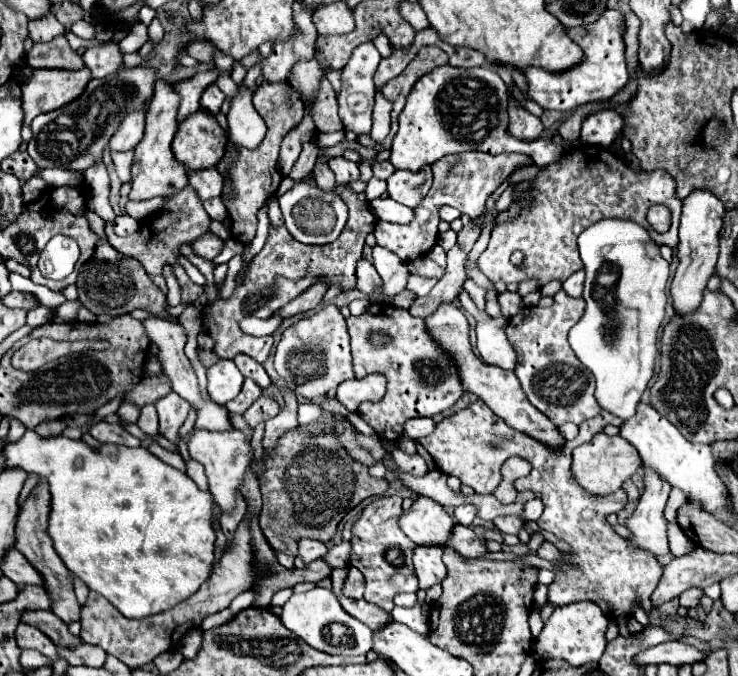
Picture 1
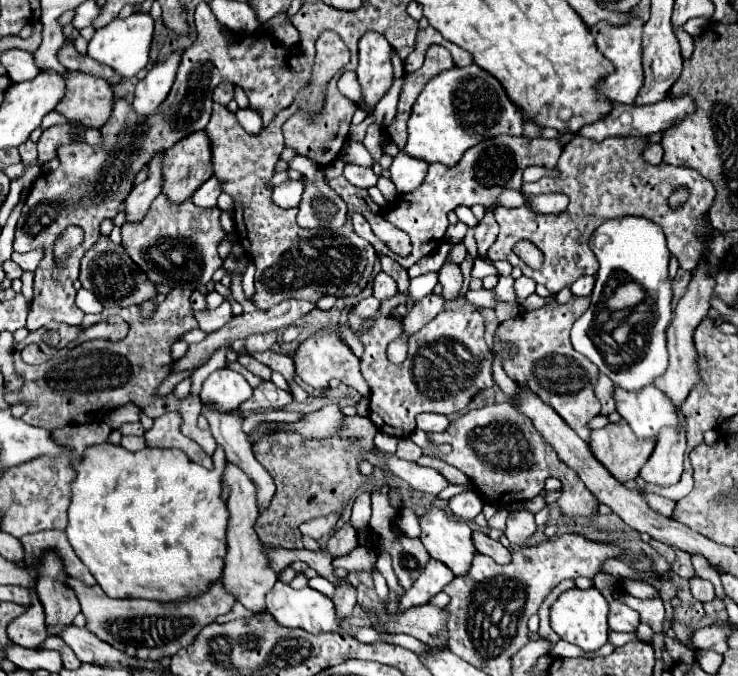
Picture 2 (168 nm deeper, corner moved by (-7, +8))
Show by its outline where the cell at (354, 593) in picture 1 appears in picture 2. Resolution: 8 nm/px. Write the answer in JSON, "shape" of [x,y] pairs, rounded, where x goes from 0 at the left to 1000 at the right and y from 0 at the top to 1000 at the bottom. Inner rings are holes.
{"shape":[[[461,864],[455,867],[453,879],[453,896],[455,896],[455,911],[461,917],[469,917],[477,911],[477,902],[482,896],[482,870],[477,864]]]}

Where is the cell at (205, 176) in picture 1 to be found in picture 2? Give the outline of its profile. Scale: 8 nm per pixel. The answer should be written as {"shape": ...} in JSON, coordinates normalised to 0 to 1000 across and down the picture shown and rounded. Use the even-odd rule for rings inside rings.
{"shape":[[[287,260],[276,275],[271,275],[263,290],[260,290],[260,299],[266,305],[274,305],[274,308],[293,308],[293,296],[298,290],[298,269]]]}

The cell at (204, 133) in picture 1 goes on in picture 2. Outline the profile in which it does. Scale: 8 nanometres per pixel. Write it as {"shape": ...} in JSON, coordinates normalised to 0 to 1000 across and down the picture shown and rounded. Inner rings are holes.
{"shape":[[[266,195],[260,201],[252,201],[249,207],[238,210],[233,219],[222,225],[220,234],[220,287],[228,293],[233,302],[247,302],[255,296],[285,260],[287,260],[287,243],[285,243],[287,225],[282,222],[282,201],[274,195]]]}

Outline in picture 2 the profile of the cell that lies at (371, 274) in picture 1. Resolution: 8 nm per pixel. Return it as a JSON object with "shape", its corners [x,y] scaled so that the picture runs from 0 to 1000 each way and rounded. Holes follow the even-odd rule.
{"shape":[[[520,402],[509,405],[509,411],[507,411],[507,441],[520,447],[520,444],[528,444],[534,438],[537,438],[537,417]]]}

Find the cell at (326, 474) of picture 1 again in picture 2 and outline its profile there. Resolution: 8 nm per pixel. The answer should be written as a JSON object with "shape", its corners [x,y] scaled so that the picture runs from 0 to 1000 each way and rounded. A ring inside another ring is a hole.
{"shape":[[[499,618],[480,621],[466,621],[469,633],[461,645],[415,651],[404,639],[371,639],[341,657],[347,680],[363,695],[374,716],[374,731],[366,749],[347,772],[347,787],[363,811],[409,811],[412,805],[404,778],[420,766],[434,766],[447,757],[466,757],[474,734],[482,731],[482,725],[499,710],[485,698],[485,686],[493,680],[491,672],[507,663],[504,648],[509,639],[501,639],[504,624]]]}

